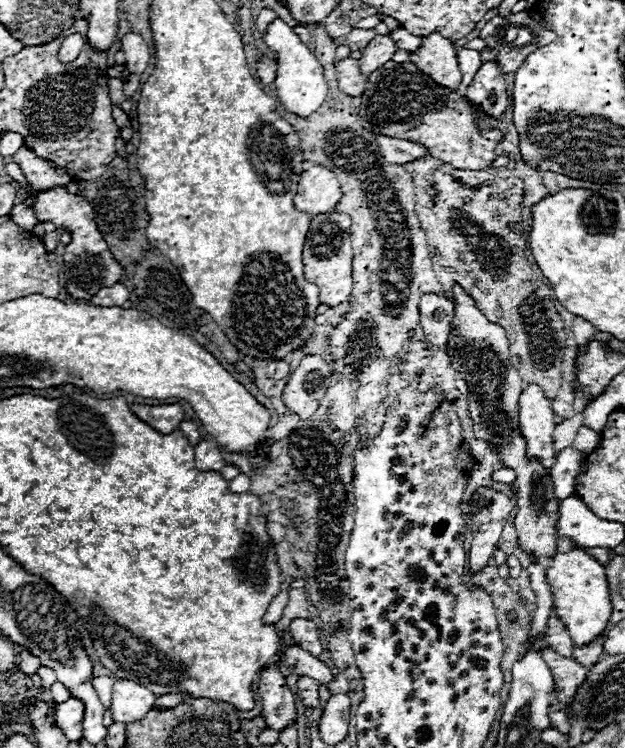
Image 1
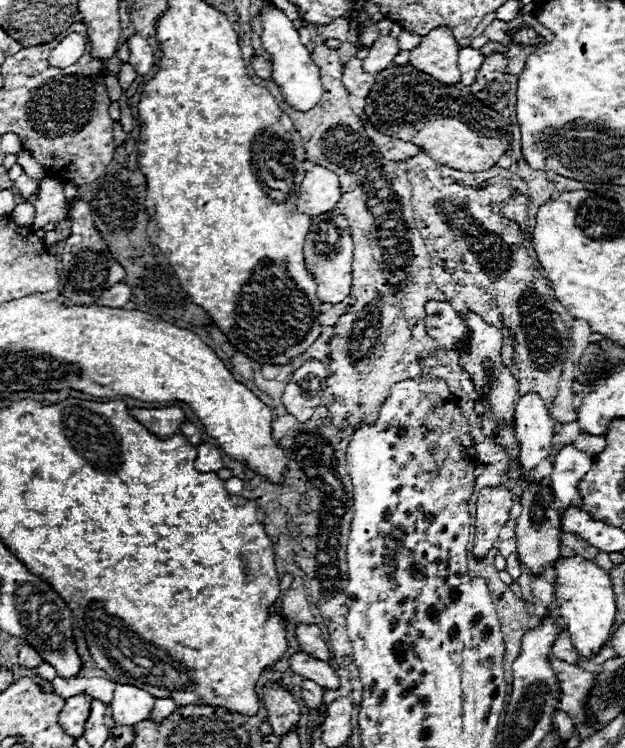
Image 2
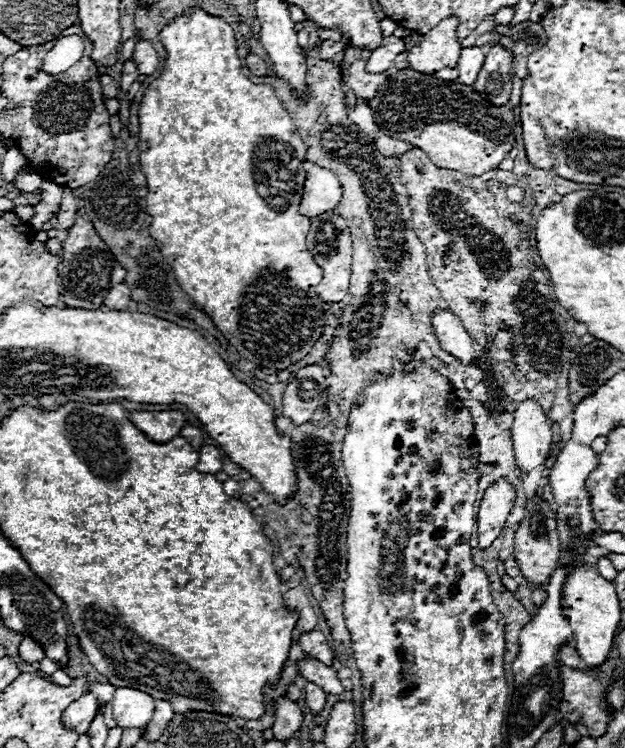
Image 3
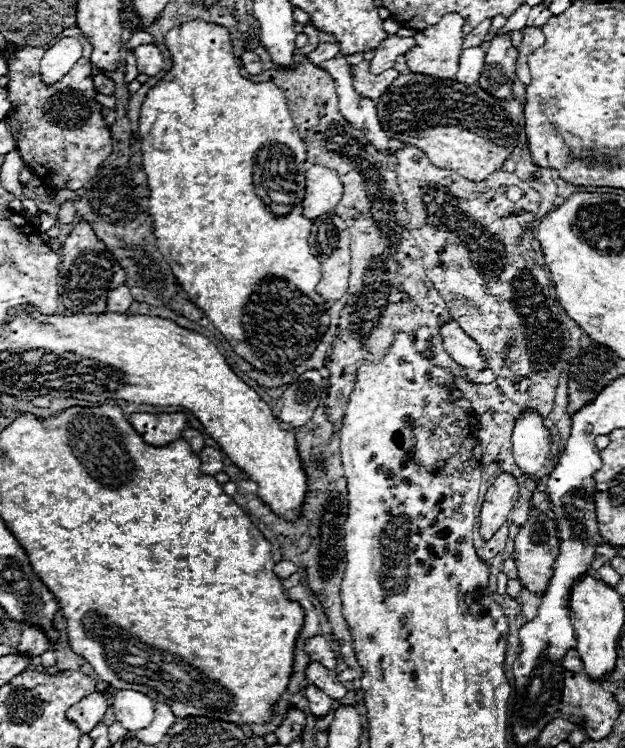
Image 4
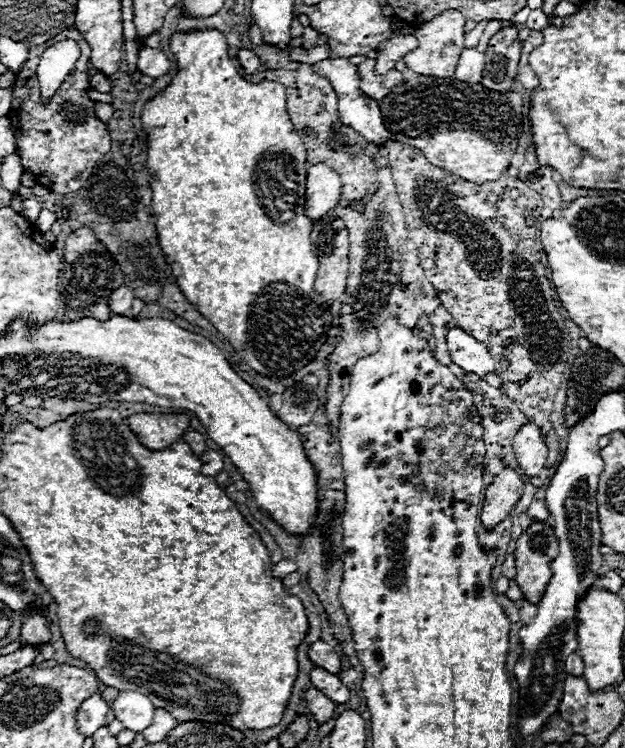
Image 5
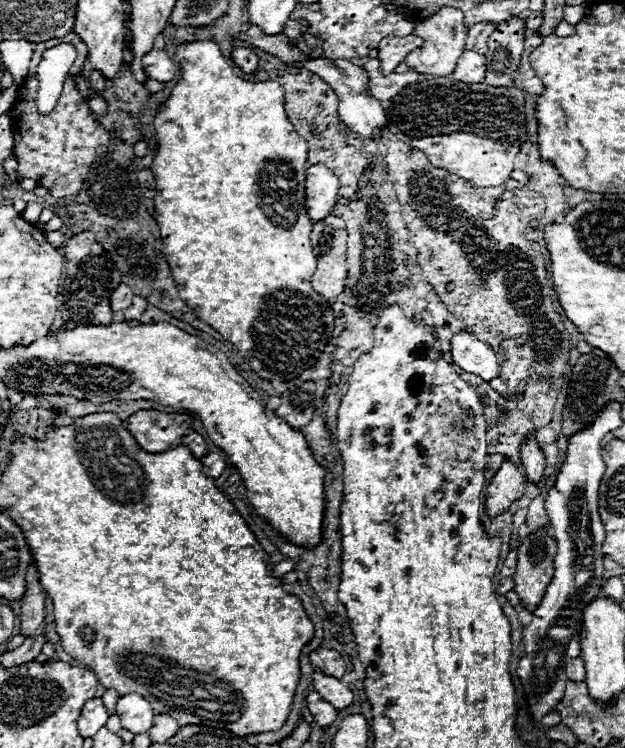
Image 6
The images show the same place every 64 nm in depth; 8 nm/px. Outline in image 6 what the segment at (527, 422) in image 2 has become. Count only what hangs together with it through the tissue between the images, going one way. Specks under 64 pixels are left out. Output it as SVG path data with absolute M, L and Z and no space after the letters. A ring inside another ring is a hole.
M526 436L524 444L520 444L520 462L524 466L526 478L532 484L536 484L542 478L542 474L544 474L546 458L544 458L544 452L538 446L538 442L536 442L534 436Z

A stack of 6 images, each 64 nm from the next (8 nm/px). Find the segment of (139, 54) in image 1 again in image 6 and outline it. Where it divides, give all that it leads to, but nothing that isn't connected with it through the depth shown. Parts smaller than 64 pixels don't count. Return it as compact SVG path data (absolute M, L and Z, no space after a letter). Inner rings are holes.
M152 48L144 58L144 72L148 78L158 80L158 82L168 82L174 80L178 76L178 66L174 64L174 60L164 52L164 50L156 50Z

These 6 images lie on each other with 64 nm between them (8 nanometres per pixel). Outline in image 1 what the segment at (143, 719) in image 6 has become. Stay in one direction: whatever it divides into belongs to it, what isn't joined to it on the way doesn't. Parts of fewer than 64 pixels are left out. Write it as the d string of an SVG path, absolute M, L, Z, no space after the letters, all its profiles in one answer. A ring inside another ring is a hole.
M116 680L112 686L112 716L114 722L138 722L154 708L156 694L152 694L142 684L136 684L134 680Z

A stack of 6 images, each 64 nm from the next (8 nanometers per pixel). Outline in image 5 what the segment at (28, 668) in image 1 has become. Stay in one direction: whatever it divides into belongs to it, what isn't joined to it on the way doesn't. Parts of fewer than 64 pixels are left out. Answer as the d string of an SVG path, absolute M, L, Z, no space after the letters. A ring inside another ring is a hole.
M28 614L28 618L22 624L20 642L22 642L22 646L32 644L38 650L50 642L50 632L48 632L48 624L46 624L44 614Z

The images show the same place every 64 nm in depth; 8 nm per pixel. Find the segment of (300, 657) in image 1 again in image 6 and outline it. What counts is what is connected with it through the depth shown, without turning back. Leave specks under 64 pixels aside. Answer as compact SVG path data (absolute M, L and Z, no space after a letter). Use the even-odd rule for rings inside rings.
M314 672L312 674L312 684L314 690L320 692L320 696L324 696L324 700L328 700L336 710L342 710L346 706L352 704L354 696L352 690L348 686L344 686L338 678L322 674L322 672Z

